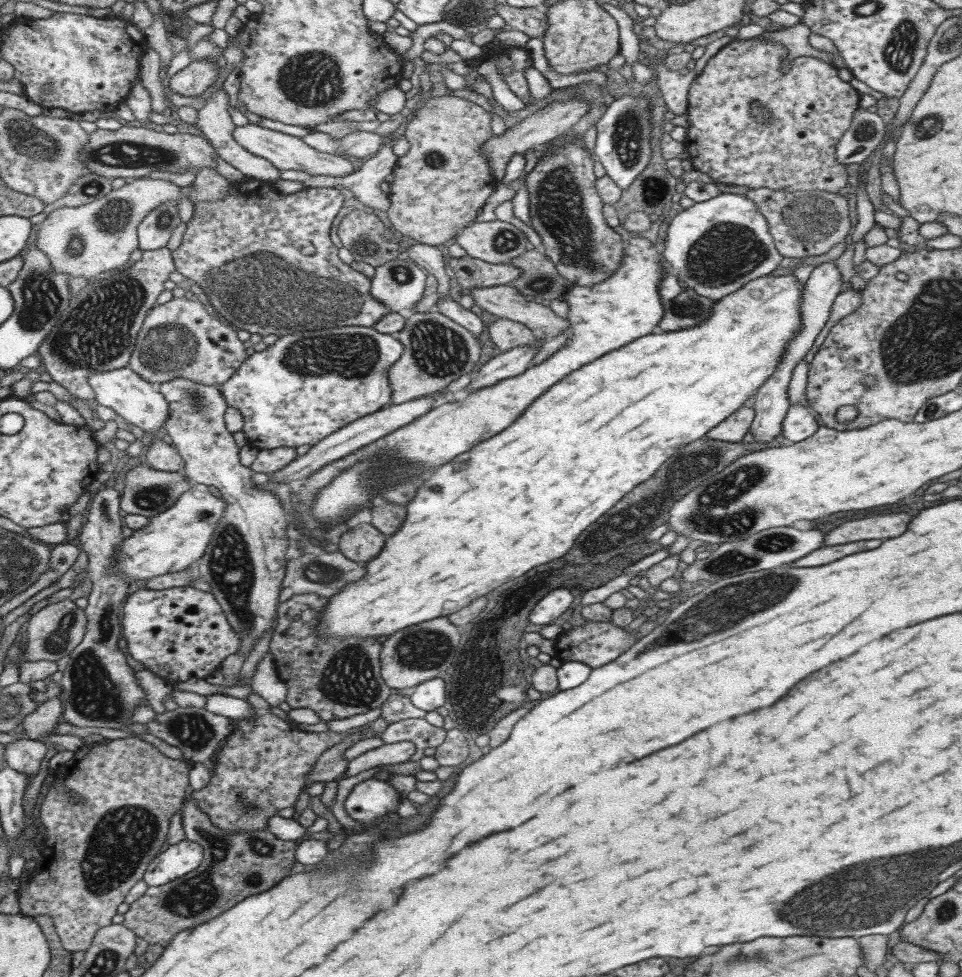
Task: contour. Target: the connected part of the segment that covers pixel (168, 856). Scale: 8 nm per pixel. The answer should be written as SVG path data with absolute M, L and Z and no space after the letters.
M182 840L156 855L147 866L143 879L149 887L159 887L194 870L203 859L198 843Z

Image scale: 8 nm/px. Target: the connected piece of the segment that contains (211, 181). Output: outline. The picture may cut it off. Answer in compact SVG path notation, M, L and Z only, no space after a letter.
M203 168L198 172L193 187L188 188L187 192L192 204L198 204L209 200L222 200L229 194L230 183L214 168Z

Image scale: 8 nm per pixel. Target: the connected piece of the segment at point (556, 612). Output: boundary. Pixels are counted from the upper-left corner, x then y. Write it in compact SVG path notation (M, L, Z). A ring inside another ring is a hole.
M556 588L534 605L529 614L529 622L546 626L562 616L572 606L572 602L574 602L574 598L571 590Z

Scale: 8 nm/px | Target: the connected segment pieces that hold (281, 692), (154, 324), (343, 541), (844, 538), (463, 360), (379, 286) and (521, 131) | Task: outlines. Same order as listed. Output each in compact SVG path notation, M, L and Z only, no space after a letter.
M267 652L266 656L257 664L253 677L248 680L253 693L258 694L268 702L269 706L280 706L287 701L287 686L277 673L274 657Z
M176 298L152 307L137 334L129 368L154 385L184 377L205 385L221 385L247 360L237 329L208 314L198 300Z
M360 523L356 528L346 529L338 540L338 548L345 558L354 562L368 562L380 554L386 536L370 523Z
M882 514L864 520L846 522L834 530L830 530L824 538L824 544L848 544L858 540L886 540L896 538L906 532L908 522L912 520L910 514Z
M438 310L413 313L406 319L404 328L391 335L402 343L404 350L388 371L388 382L392 389L390 404L402 404L422 396L438 394L462 374L473 372L482 356L479 339Z
M410 257L388 260L375 267L375 271L371 279L371 295L387 306L390 313L414 308L432 284Z
M565 100L565 102L552 102L552 104L542 108L542 110L524 118L520 124L507 128L504 134L495 136L488 140L488 144L484 144L482 148L482 155L486 157L490 172L496 181L501 181L504 178L504 172L506 172L506 166L510 159L518 154L523 155L527 150L534 149L540 145L550 144L550 142L556 140L558 137L563 137L567 133L571 132L572 126L578 125L583 122L584 117L591 109L586 100Z

